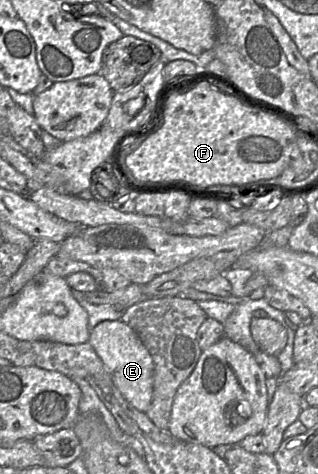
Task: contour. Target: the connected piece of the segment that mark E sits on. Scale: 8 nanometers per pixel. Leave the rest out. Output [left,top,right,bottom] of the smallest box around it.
[89,320,153,412]

